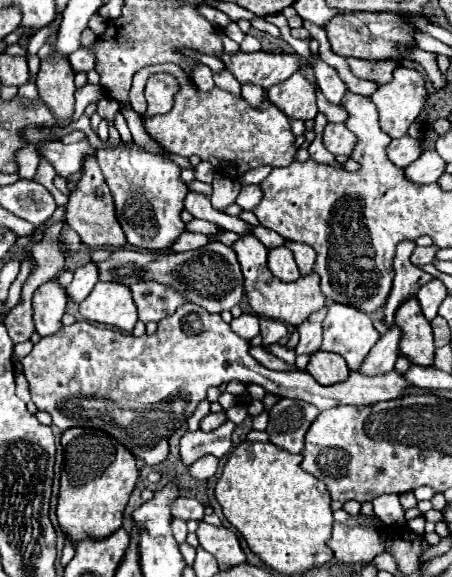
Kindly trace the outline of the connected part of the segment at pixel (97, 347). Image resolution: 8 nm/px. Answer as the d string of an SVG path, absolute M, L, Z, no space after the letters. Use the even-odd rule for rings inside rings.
M188 302L180 306L170 318L164 318L158 322L158 330L148 336L132 336L124 334L120 330L110 328L94 328L88 322L74 322L72 326L62 326L56 334L44 336L38 344L34 344L32 352L22 358L24 376L28 380L28 388L32 394L32 402L38 410L44 410L52 416L54 424L60 430L66 428L96 428L112 438L116 438L122 446L126 446L138 460L142 460L146 466L162 464L168 458L170 446L168 440L196 410L198 402L206 398L206 390L210 386L220 386L222 382L240 380L244 384L260 384L264 390L274 392L278 396L290 396L298 400L308 400L316 408L326 410L332 406L342 404L374 404L384 400L394 400L408 394L408 388L412 386L408 380L404 380L404 374L392 370L386 374L376 376L364 376L358 372L350 372L348 380L332 386L322 388L308 376L308 372L274 372L258 364L248 354L248 342L232 332L230 324L226 324L220 314L210 314L204 308Z

